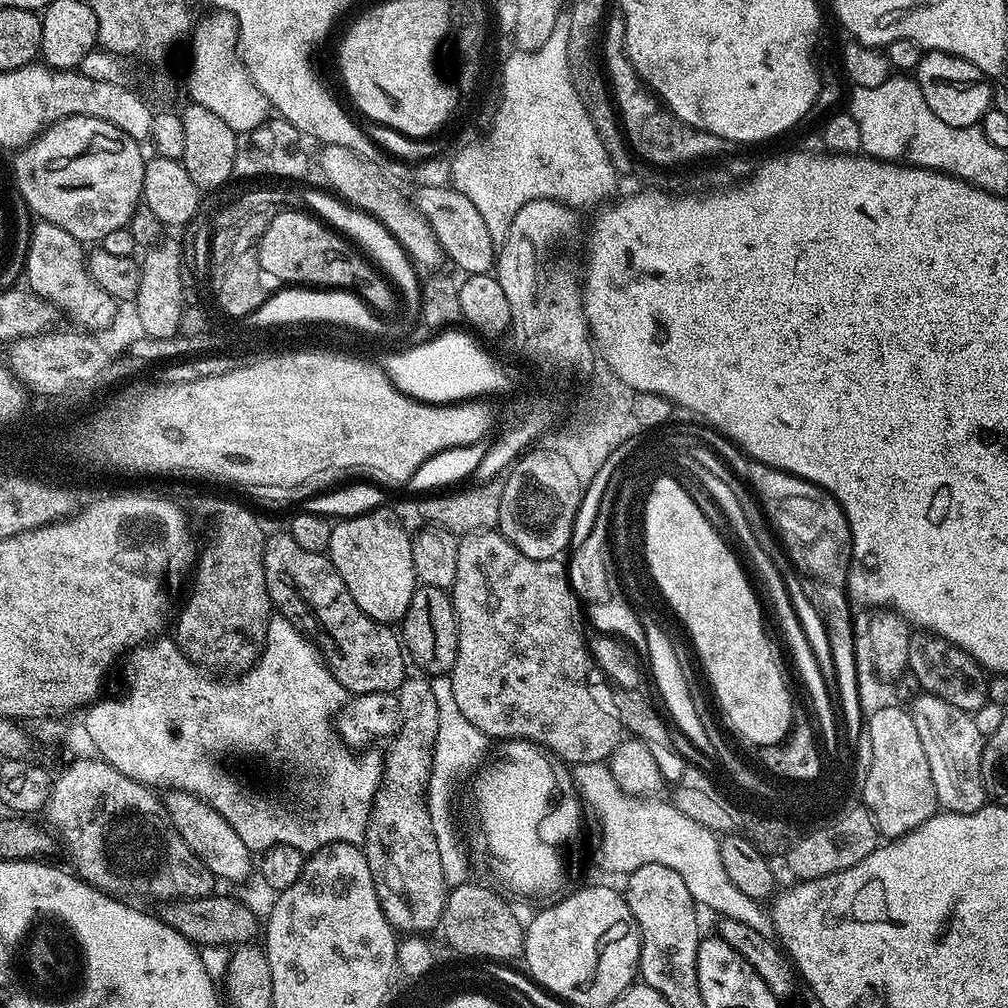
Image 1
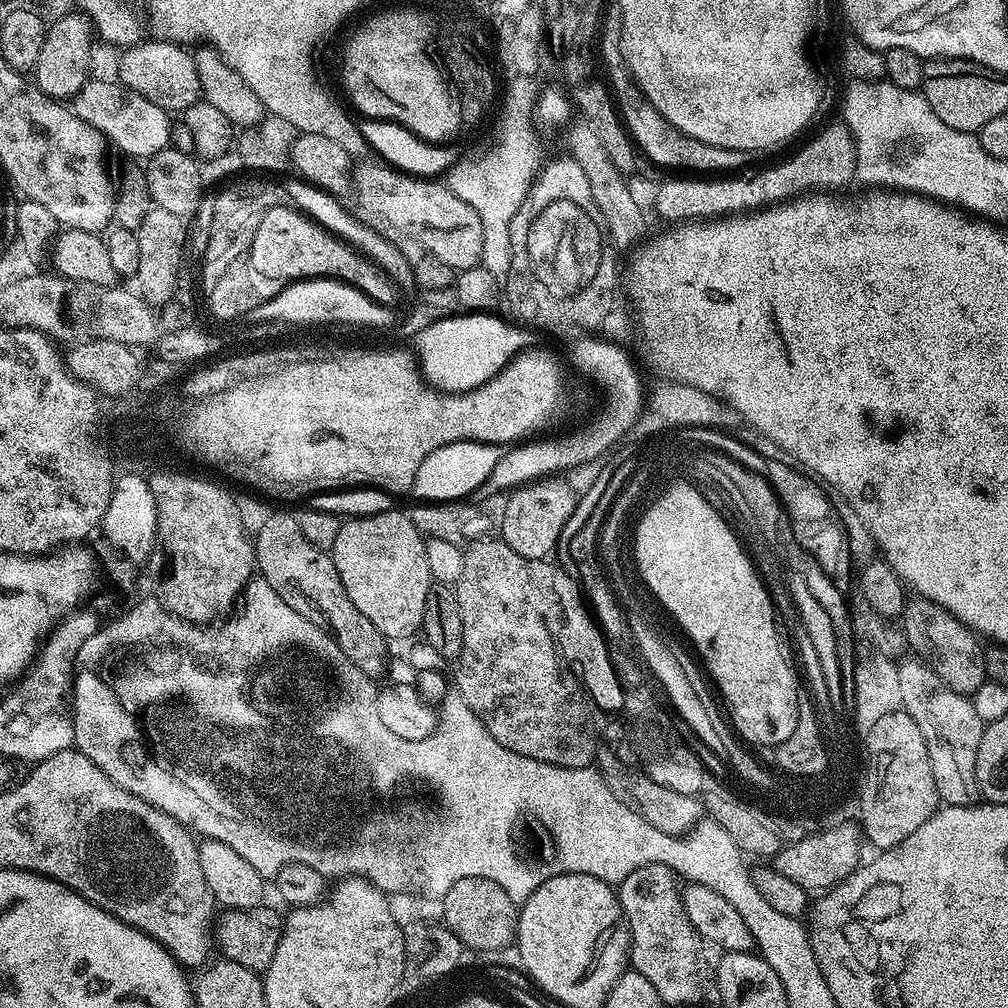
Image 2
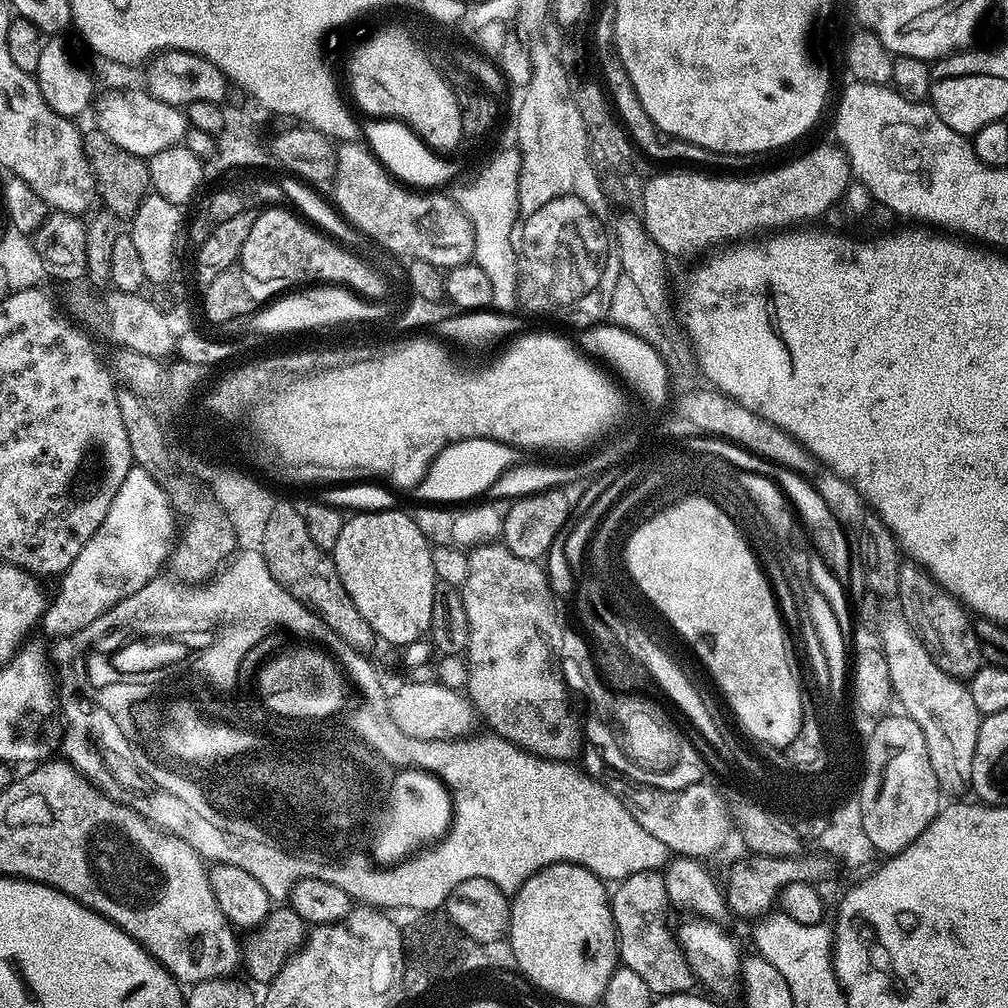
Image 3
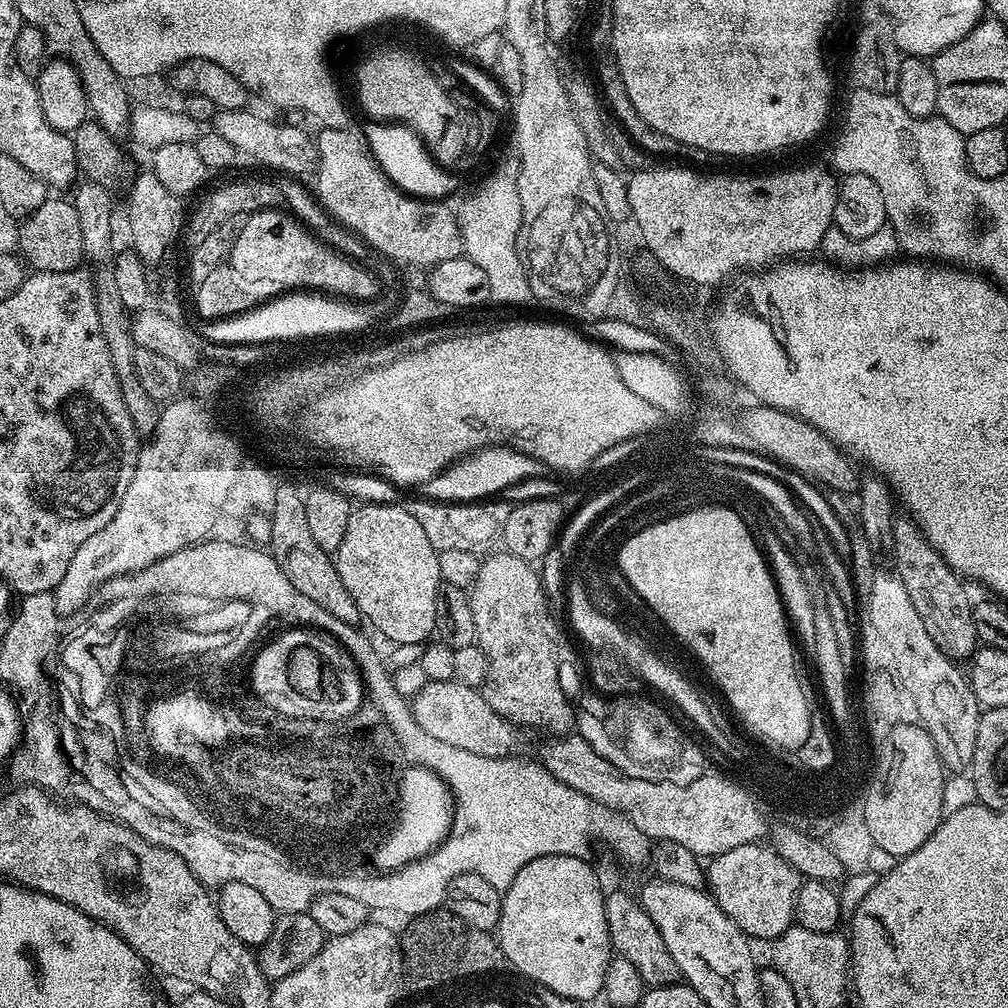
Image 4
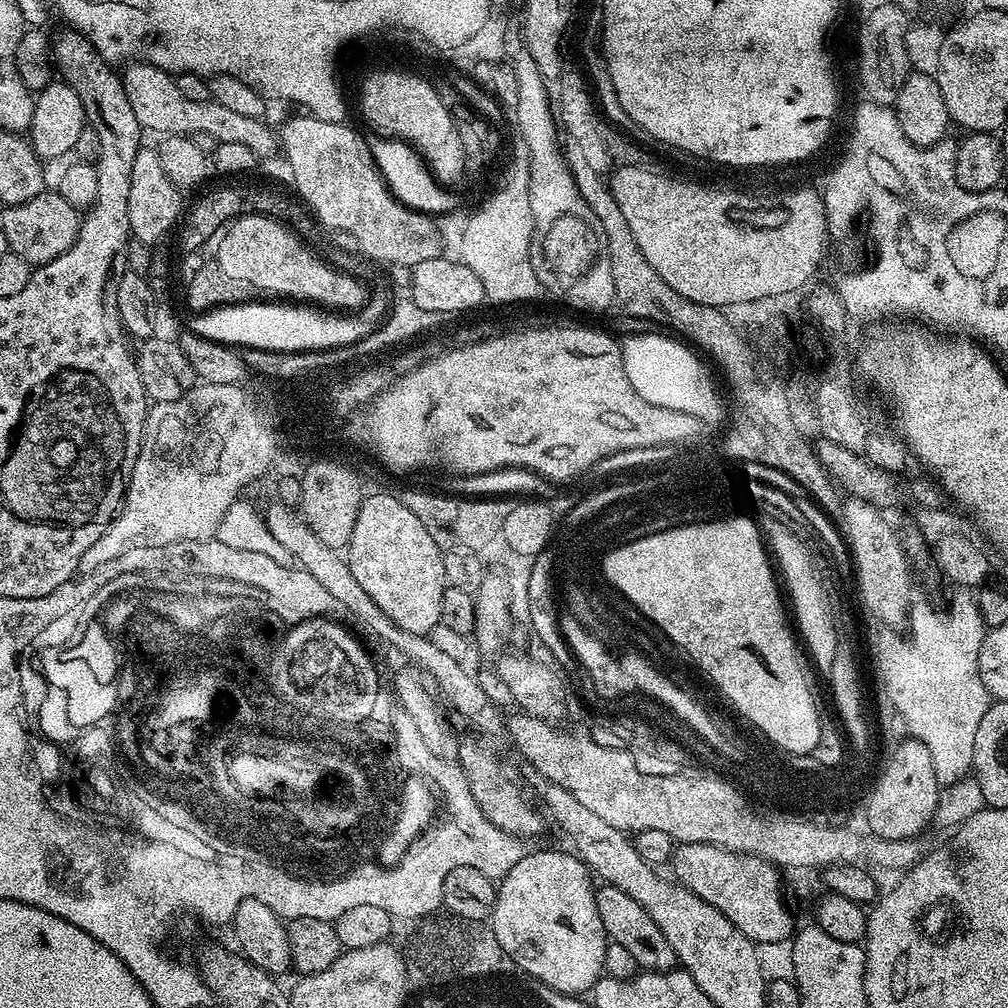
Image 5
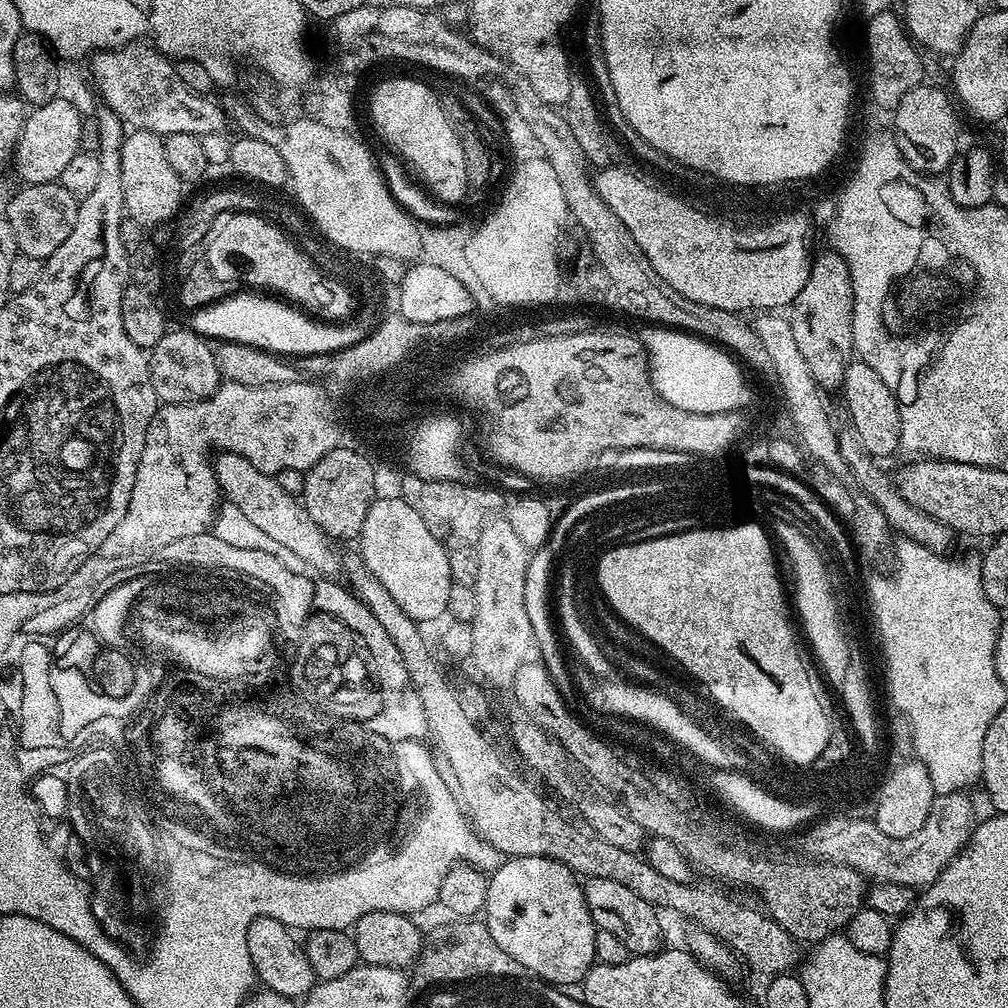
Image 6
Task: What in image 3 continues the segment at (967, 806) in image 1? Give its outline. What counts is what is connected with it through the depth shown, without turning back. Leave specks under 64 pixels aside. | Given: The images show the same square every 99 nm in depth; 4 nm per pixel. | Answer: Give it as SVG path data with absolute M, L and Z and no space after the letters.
M891 628L887 637L888 661L893 680L898 690L899 707L903 715L918 722L918 730L926 738L926 750L930 754L930 766L938 778L941 793L960 798L972 787L974 746L978 746L978 730L981 715L974 698L970 698L967 683L955 680L926 650L915 631L905 632L904 628Z

